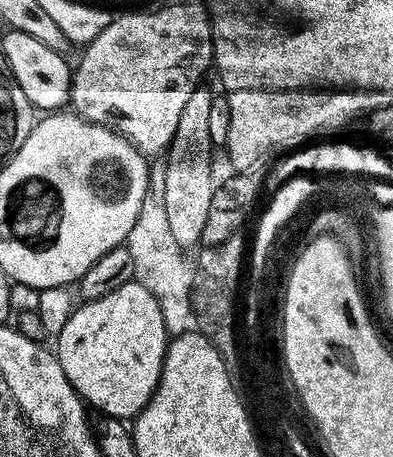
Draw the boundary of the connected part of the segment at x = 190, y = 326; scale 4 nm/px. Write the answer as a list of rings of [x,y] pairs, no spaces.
[[[150,195],[143,202],[142,211],[130,229],[126,245],[134,257],[135,276],[144,280],[145,286],[158,299],[163,313],[163,323],[169,336],[175,337],[186,332],[199,330],[197,315],[192,305],[192,285],[195,268],[186,259],[187,254],[176,241],[166,216],[166,207],[161,196]]]

